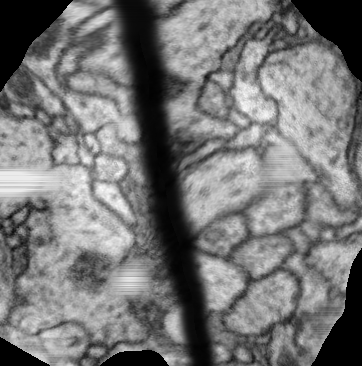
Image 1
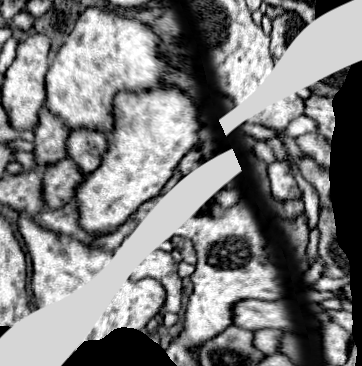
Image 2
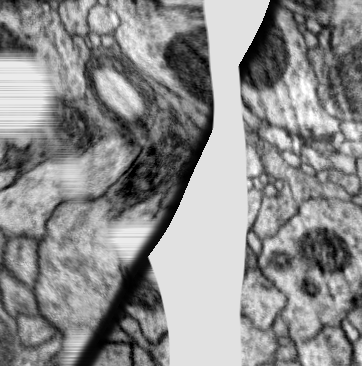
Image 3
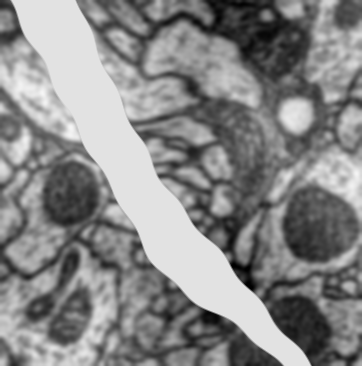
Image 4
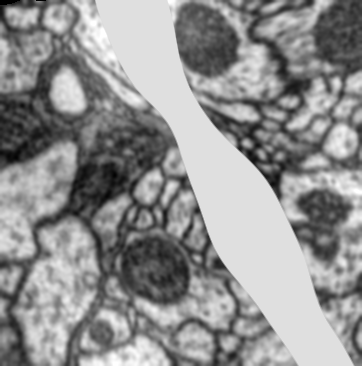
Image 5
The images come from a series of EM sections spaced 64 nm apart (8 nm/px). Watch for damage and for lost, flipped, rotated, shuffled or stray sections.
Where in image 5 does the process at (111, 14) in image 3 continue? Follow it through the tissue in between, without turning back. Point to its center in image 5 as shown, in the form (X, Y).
(57, 19)

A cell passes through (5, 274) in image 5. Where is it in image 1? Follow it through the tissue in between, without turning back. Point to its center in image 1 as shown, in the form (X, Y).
(215, 240)

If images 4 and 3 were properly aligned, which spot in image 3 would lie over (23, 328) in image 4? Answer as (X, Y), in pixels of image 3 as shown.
(330, 294)

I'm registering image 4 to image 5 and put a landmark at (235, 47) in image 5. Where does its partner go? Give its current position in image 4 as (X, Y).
(310, 256)

